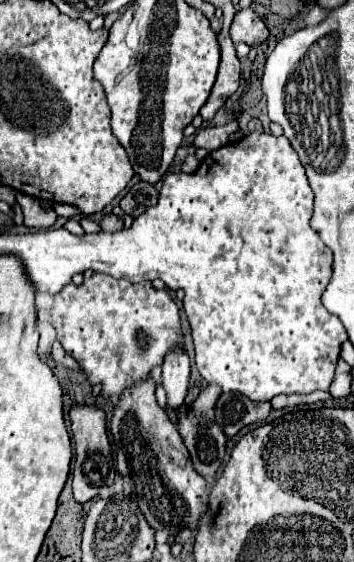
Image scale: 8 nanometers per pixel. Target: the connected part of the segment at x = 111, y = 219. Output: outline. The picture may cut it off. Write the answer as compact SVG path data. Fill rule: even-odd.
M109 213L109 215L103 217L101 231L121 231L121 229L123 229L123 219L121 217L117 217L113 213Z

